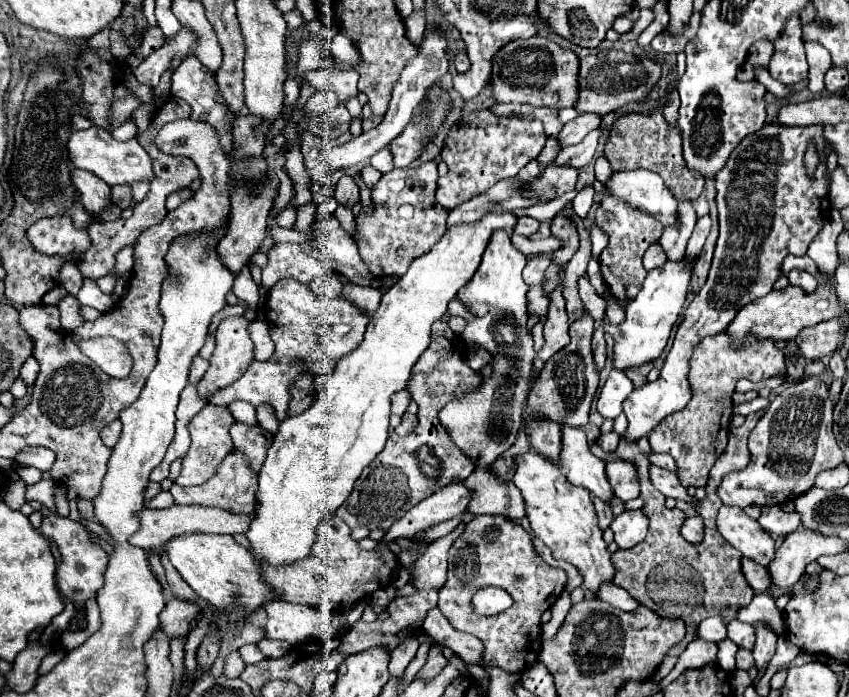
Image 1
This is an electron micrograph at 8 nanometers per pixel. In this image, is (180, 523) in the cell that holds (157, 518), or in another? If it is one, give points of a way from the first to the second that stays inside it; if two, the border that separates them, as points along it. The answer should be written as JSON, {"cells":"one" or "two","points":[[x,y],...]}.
{"cells":"one","points":[[169,521]]}

